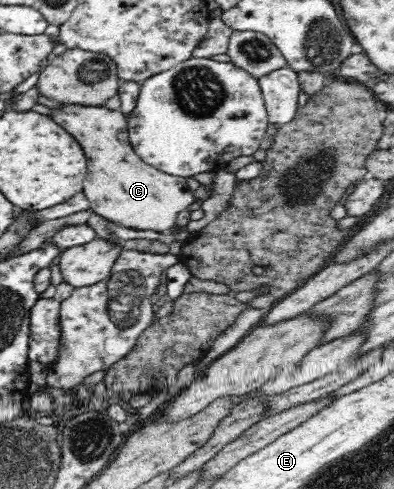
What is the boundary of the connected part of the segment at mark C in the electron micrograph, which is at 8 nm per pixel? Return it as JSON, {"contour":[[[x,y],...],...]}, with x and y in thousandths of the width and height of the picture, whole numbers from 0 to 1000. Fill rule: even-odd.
{"contour":[[[168,213],[132,229],[137,249],[168,262],[213,303],[223,323],[223,356],[213,364],[213,397],[226,409],[226,425],[249,442],[269,446],[274,454],[294,456],[340,470],[391,470],[416,474],[431,470],[452,446],[452,438],[492,413],[492,391],[477,380],[472,364],[404,350],[365,331],[325,282],[325,247],[320,235],[305,225],[284,225],[269,217],[208,217]]]}

